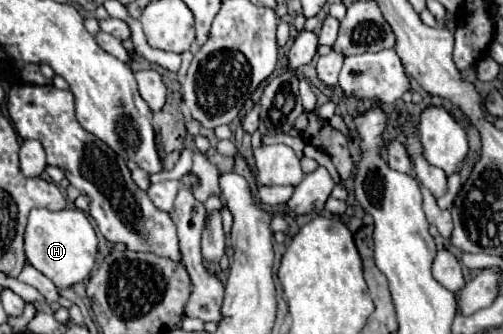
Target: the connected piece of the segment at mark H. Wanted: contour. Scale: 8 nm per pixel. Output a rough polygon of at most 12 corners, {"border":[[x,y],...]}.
{"border":[[33,209],[27,261],[59,289],[89,277],[99,239],[79,209]]}

